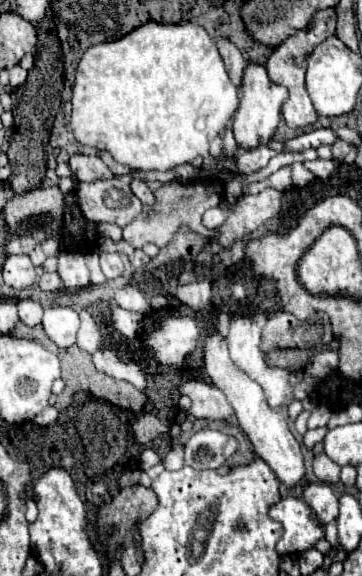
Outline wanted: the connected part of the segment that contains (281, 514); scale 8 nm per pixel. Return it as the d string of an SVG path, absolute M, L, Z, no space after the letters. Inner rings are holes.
M294 496L282 498L278 504L274 504L270 516L284 526L284 534L276 546L282 556L300 554L312 548L314 542L324 536L324 526L316 518L316 514L304 500L298 500Z

